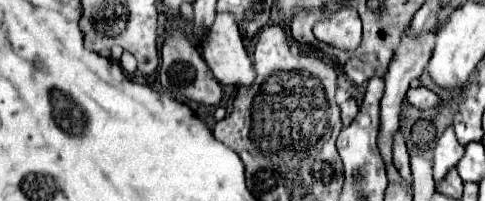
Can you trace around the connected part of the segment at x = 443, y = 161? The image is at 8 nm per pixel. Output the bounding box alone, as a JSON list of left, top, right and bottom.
[434,128,464,184]

